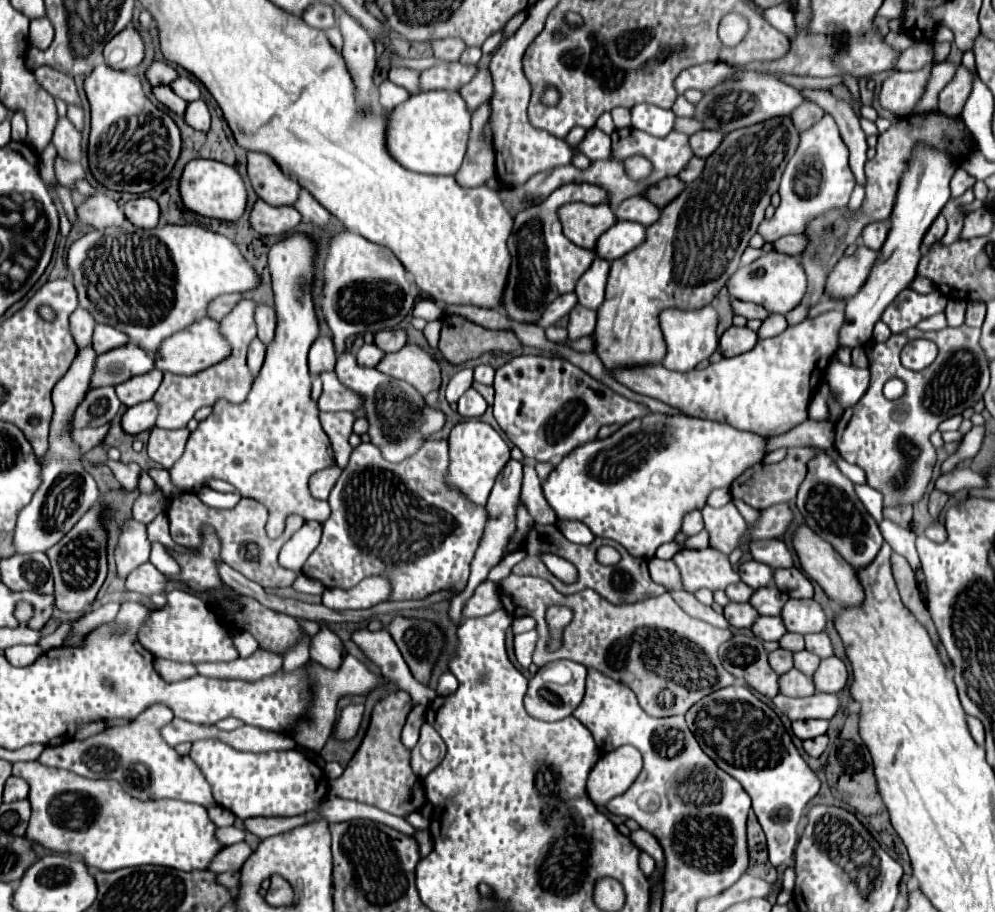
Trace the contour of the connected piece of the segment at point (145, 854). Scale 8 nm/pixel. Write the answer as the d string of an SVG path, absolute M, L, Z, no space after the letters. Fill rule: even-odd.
M37 761L15 763L13 775L23 777L31 791L29 801L33 807L27 837L43 847L59 853L81 855L89 867L101 871L117 871L123 867L137 867L137 865L163 865L171 869L195 871L195 869L209 869L211 861L223 849L217 841L217 827L209 819L207 809L197 803L185 803L177 799L157 799L157 801L139 801L123 791L117 781L111 779L87 779L79 777L65 769L45 767Z

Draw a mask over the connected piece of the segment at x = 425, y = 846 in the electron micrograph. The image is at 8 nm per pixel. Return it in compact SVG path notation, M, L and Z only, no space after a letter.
M417 831L417 833L415 833L415 839L417 839L417 843L419 843L421 855L427 857L427 853L431 853L431 849L433 849L433 841L431 841L429 831Z

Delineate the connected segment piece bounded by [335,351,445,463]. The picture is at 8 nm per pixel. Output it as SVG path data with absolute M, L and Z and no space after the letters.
M343 351L337 357L335 373L337 373L339 381L343 381L343 385L347 385L349 389L353 389L365 397L365 411L367 411L367 419L369 419L371 443L383 451L383 457L387 457L387 461L397 463L397 461L403 461L405 457L413 455L419 449L419 445L427 437L437 433L445 423L445 415L439 409L427 407L423 397L409 383L389 377L377 369L361 367L355 361L355 355L351 351Z

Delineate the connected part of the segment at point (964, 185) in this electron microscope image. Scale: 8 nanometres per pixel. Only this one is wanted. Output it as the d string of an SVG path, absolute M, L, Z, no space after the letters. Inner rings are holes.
M957 169L955 171L955 175L953 175L953 179L951 179L951 197L959 197L959 195L963 195L967 189L971 189L973 185L975 185L975 177L971 177L965 169Z

